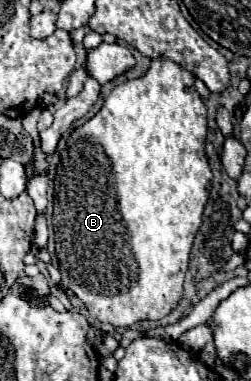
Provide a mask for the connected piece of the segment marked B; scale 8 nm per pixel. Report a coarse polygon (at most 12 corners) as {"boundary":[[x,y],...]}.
{"boundary":[[155,58],[57,166],[55,250],[99,322],[179,304],[207,108]]}

